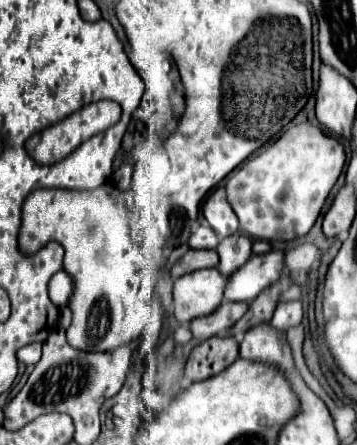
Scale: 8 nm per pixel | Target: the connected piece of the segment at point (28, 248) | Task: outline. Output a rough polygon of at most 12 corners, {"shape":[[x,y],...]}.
{"shape":[[39,188],[19,250],[57,240],[73,276],[67,340],[137,340],[153,266],[133,196]]}

